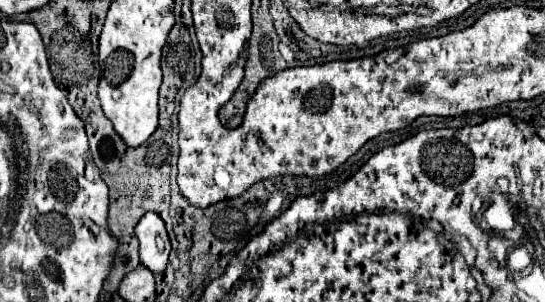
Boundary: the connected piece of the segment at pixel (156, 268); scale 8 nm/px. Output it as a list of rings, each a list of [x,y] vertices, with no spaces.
[[[147,212],[135,226],[135,234],[139,238],[141,264],[145,264],[153,274],[161,274],[171,252],[171,240],[165,230],[165,222],[159,214]]]

